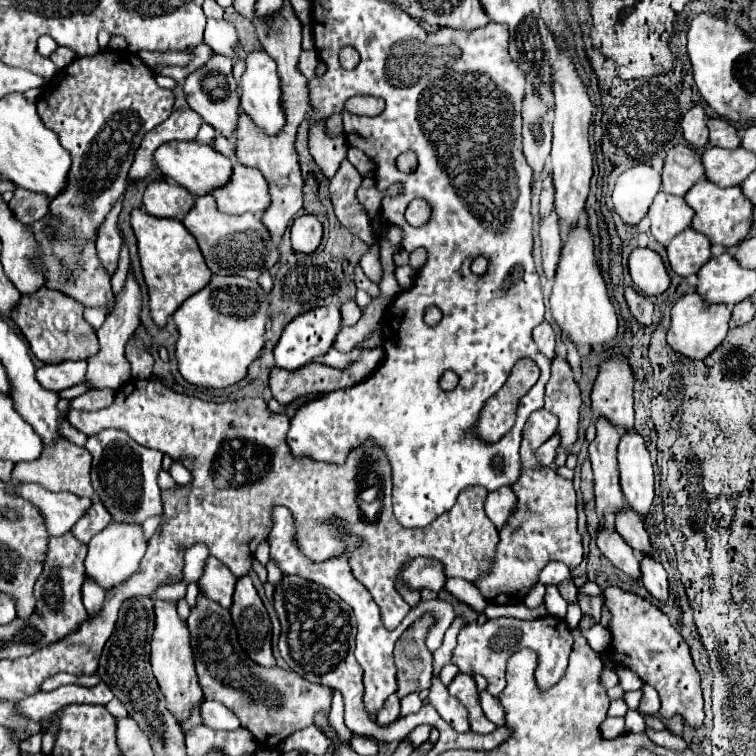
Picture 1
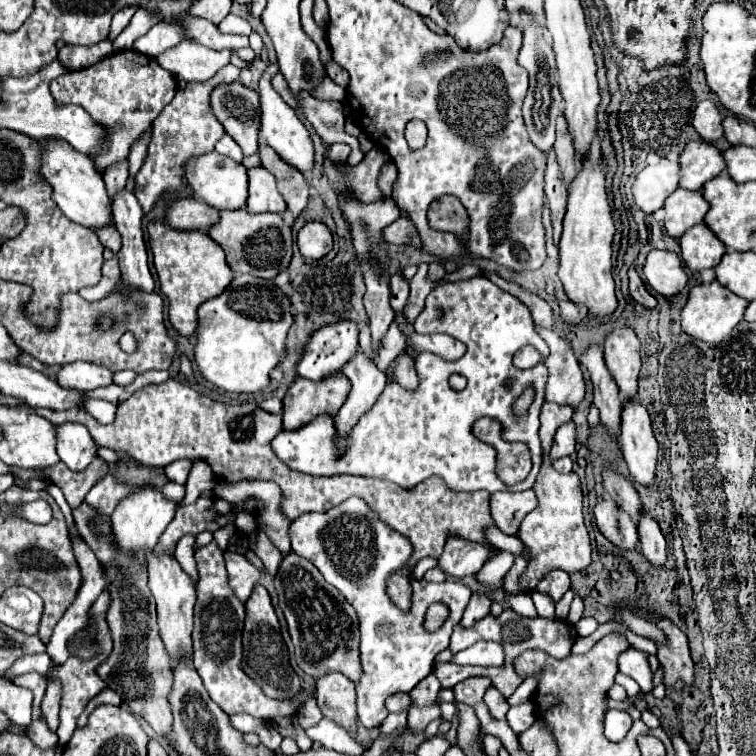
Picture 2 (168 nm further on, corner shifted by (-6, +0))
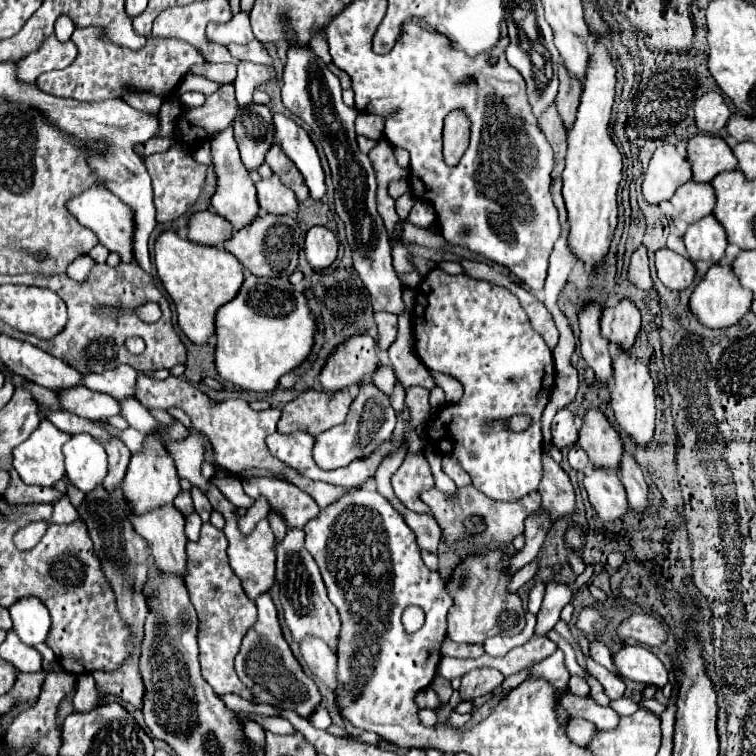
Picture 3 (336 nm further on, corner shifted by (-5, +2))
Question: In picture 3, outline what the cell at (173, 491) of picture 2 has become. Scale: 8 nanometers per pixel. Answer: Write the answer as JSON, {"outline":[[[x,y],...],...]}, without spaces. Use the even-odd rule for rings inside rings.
{"outline":[[[181,492],[181,494],[173,500],[173,504],[175,504],[175,508],[177,508],[181,514],[185,514],[185,516],[189,516],[189,514],[193,512],[193,500],[191,500],[191,494],[189,494],[189,492]]]}

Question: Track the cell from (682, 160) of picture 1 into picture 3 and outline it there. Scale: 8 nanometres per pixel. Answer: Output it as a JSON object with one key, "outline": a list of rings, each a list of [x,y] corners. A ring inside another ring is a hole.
{"outline":[[[693,136],[687,144],[687,158],[693,164],[693,180],[697,182],[711,182],[719,172],[737,168],[737,158],[719,136]]]}

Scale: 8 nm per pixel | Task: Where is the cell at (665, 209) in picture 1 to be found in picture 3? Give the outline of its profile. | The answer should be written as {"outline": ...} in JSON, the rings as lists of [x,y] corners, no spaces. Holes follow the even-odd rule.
{"outline":[[[689,180],[677,188],[677,192],[671,198],[671,204],[675,206],[673,218],[681,218],[687,224],[693,224],[699,218],[713,212],[715,190],[711,184],[701,184],[701,182]]]}

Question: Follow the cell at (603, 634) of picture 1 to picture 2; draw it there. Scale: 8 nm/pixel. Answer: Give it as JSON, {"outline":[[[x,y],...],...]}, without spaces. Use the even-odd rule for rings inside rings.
{"outline":[[[582,617],[576,624],[578,636],[586,637],[594,633],[599,627],[598,622],[592,617]]]}

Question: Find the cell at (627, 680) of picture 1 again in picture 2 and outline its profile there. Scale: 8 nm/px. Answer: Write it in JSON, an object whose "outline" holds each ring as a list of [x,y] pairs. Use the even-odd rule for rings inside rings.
{"outline":[[[632,648],[622,652],[618,658],[618,668],[620,668],[620,672],[632,676],[646,694],[652,690],[652,672],[650,672],[648,660],[642,652],[632,650]]]}

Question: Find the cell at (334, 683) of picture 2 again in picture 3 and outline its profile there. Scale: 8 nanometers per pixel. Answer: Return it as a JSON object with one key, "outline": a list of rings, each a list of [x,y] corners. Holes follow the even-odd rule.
{"outline":[[[305,636],[301,640],[301,654],[305,658],[305,662],[309,664],[309,668],[313,670],[313,674],[317,678],[321,678],[325,682],[327,688],[335,690],[337,688],[337,658],[335,652],[317,636]]]}

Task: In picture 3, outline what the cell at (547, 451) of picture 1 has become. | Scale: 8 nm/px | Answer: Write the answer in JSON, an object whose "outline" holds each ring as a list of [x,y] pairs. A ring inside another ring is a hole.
{"outline":[[[561,408],[555,418],[553,418],[553,444],[557,448],[573,446],[577,442],[577,428],[575,428],[575,416],[567,410]]]}

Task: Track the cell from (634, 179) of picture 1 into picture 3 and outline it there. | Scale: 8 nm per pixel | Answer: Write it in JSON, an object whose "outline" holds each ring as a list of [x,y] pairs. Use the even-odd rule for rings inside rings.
{"outline":[[[663,144],[653,152],[645,180],[643,196],[649,204],[671,200],[675,190],[693,178],[691,162],[679,154],[677,146]]]}

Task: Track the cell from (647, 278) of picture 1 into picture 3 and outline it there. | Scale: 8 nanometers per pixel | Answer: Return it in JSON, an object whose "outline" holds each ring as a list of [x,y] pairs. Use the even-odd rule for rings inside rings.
{"outline":[[[669,248],[655,252],[655,268],[659,280],[671,290],[685,290],[695,280],[695,264]]]}

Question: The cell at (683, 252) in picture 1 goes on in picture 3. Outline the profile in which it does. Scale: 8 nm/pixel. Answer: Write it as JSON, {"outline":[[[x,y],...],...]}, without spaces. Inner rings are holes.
{"outline":[[[713,214],[689,224],[683,238],[687,254],[693,262],[705,260],[709,264],[717,264],[725,256],[727,234]]]}

